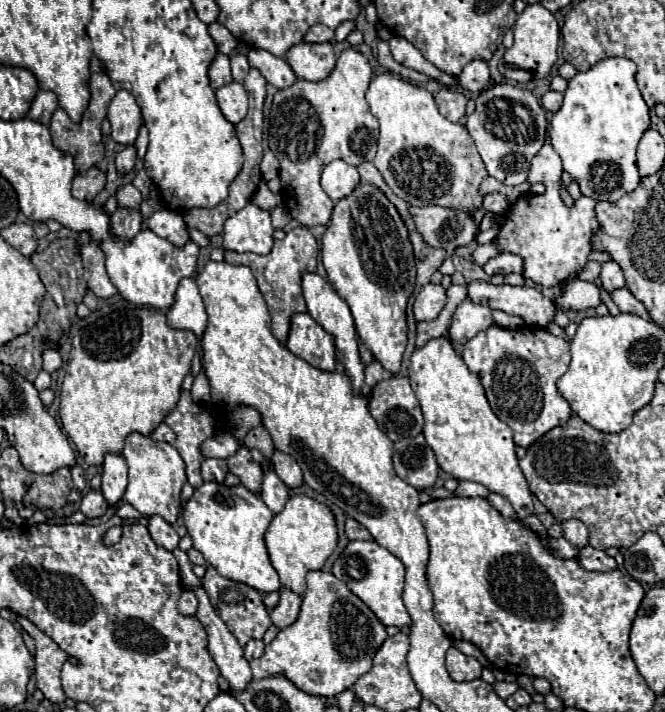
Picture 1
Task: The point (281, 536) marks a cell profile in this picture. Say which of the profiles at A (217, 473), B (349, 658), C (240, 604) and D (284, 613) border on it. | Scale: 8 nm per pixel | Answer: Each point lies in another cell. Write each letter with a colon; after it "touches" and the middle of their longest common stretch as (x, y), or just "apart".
A: apart
B: touches (306, 579)
C: apart
D: touches (292, 590)

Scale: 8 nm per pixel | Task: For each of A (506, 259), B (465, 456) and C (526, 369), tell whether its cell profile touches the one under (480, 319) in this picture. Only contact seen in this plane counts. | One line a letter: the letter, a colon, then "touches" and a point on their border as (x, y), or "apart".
A: apart
B: touches (449, 340)
C: touches (477, 333)

